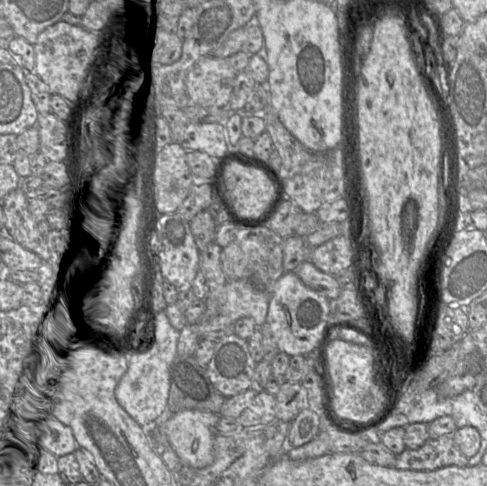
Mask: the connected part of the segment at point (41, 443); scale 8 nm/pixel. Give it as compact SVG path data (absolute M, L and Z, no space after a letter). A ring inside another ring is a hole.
M44 420L36 424L36 447L60 458L80 448L71 431L59 420Z

